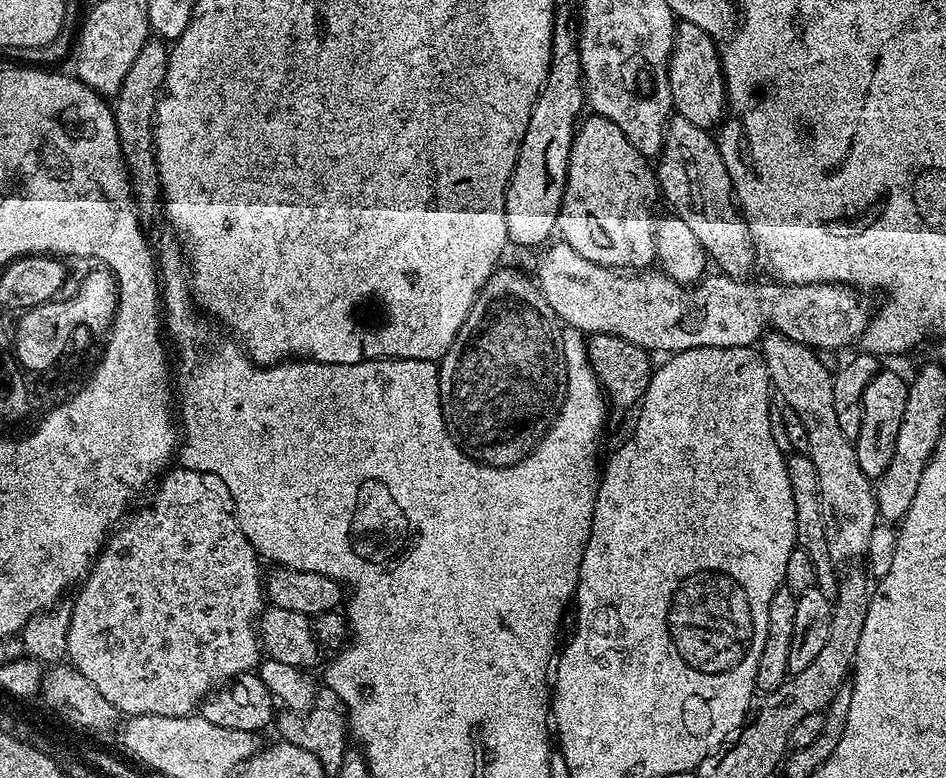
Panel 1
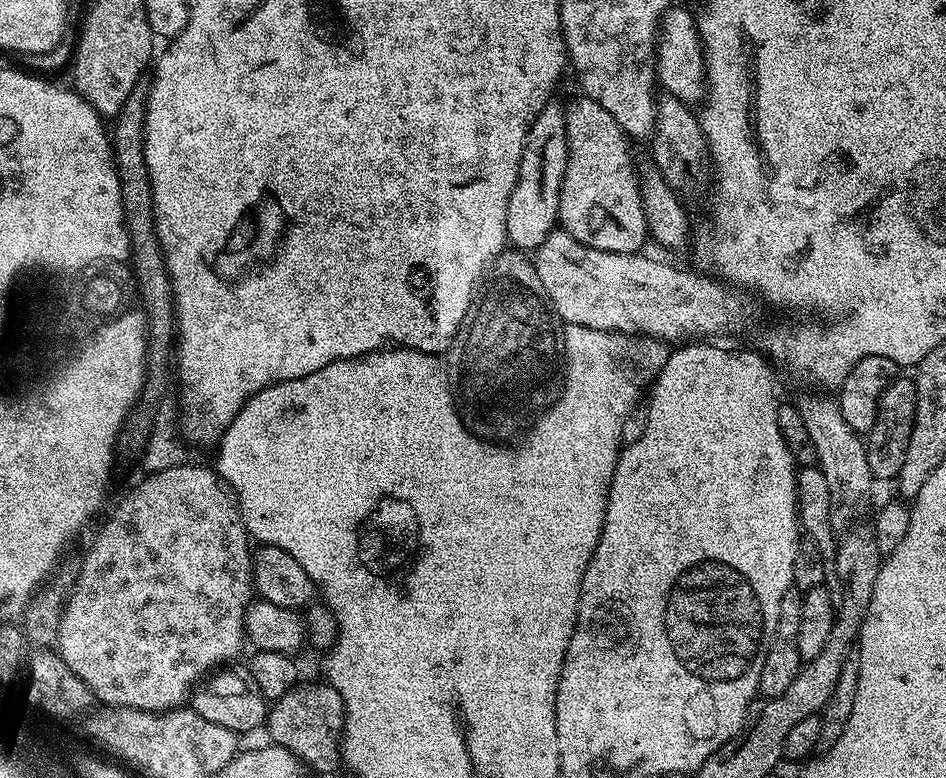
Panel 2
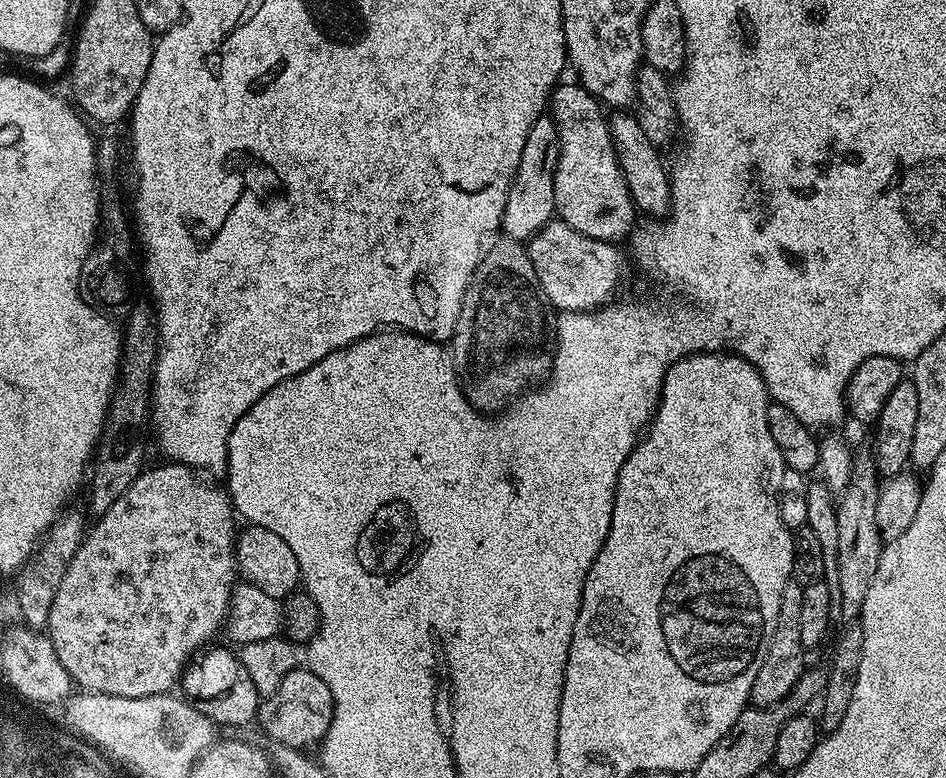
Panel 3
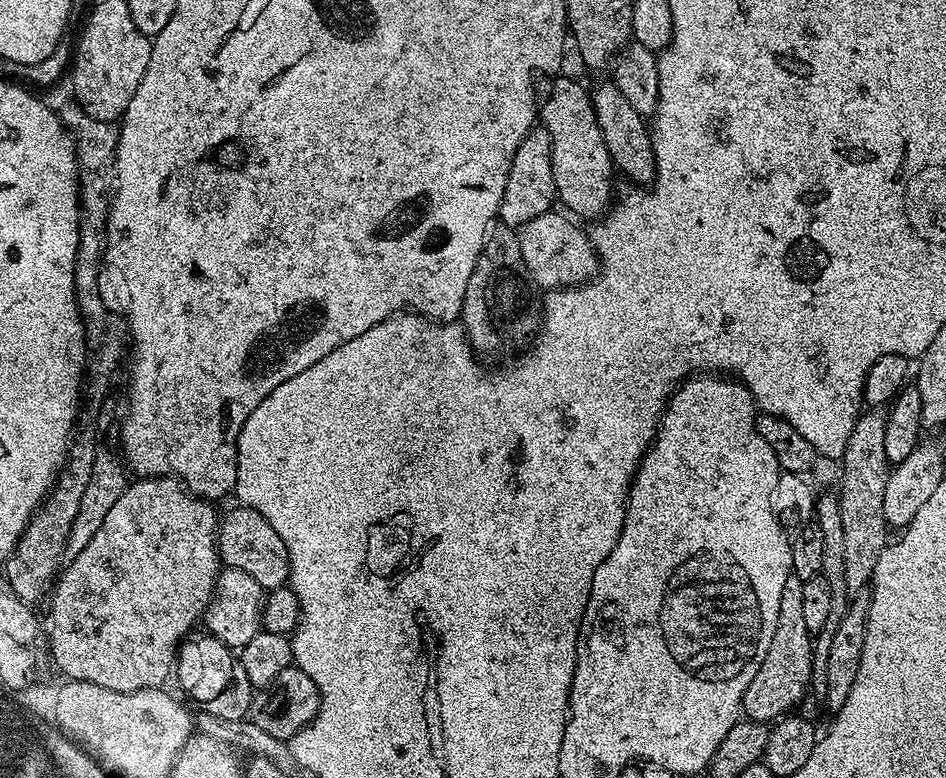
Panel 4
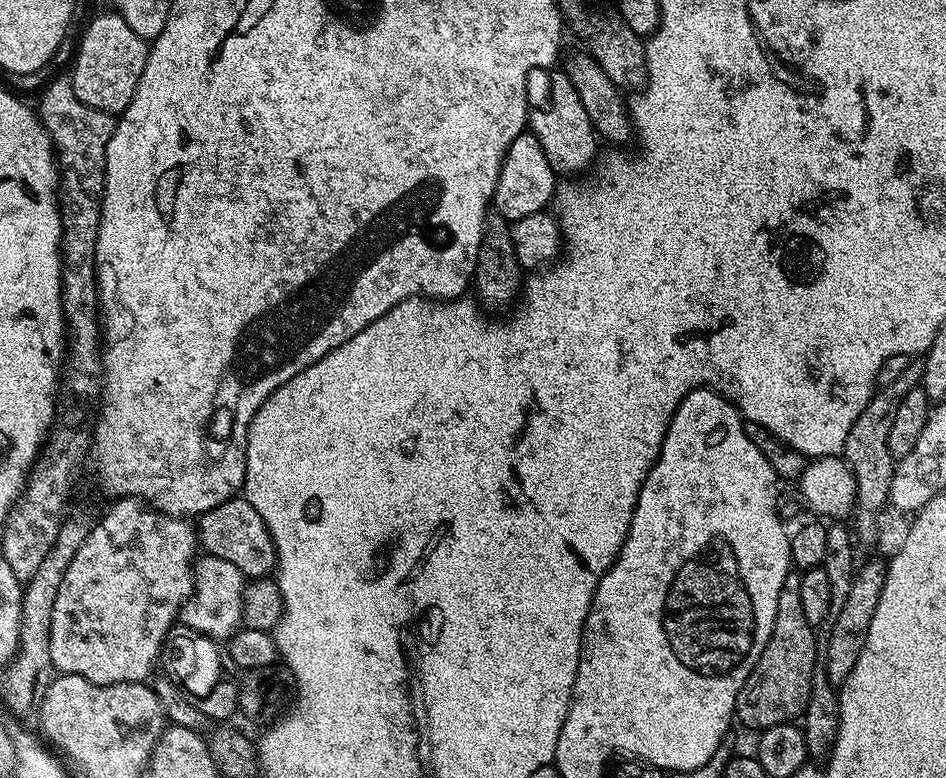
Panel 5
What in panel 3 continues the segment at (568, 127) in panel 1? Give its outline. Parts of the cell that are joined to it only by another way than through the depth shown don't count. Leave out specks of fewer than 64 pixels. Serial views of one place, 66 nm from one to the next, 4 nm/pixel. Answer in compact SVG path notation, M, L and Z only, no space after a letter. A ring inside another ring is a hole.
M545 114L530 126L530 134L526 134L526 146L522 146L522 158L518 162L516 177L512 180L510 194L506 198L504 219L502 221L503 235L521 242L532 239L532 235L542 230L553 219L554 206L554 174L556 160L560 156L558 130L551 115Z

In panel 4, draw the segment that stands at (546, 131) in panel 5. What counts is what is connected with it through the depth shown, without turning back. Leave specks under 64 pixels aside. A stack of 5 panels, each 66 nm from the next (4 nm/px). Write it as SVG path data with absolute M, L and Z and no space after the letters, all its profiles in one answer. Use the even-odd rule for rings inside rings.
M560 74L555 77L548 97L543 97L538 120L550 134L552 169L559 203L564 203L573 217L585 216L588 222L604 215L613 203L612 176L614 165L606 150L602 130L598 130L598 118L594 118L594 106L589 89L576 80Z

